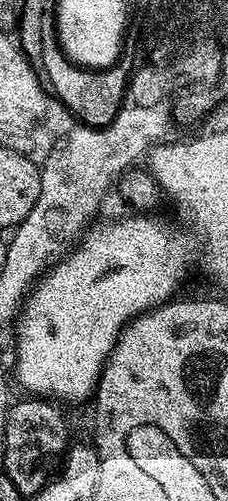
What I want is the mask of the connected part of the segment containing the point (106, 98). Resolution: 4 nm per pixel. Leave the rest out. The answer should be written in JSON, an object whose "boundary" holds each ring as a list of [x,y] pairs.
{"boundary":[[[51,20],[41,24],[41,37],[43,38],[41,60],[45,60],[46,81],[54,97],[58,98],[75,118],[79,117],[80,123],[100,128],[108,126],[118,116],[119,109],[123,106],[123,97],[133,73],[133,66],[126,60],[120,60],[106,68],[80,68],[64,54],[63,47],[59,45],[56,23]]]}

